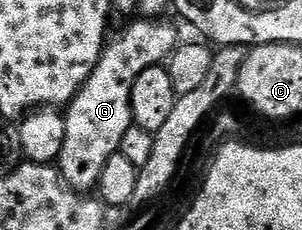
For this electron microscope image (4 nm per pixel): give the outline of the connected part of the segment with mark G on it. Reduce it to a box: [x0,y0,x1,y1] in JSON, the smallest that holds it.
[58,20,178,192]

